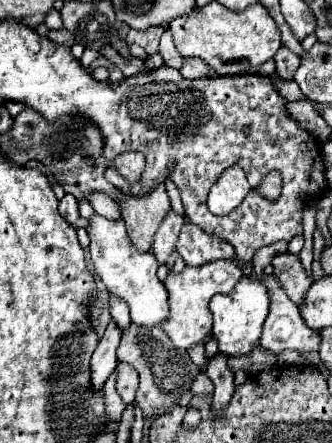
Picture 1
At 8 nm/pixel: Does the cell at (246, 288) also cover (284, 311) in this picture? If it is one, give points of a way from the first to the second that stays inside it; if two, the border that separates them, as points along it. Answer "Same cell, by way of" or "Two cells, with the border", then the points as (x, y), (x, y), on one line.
Two cells, with the border (259, 344), (263, 324), (268, 316), (271, 302), (268, 288), (261, 280)

